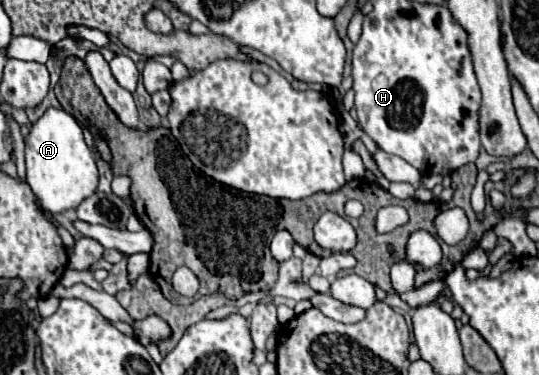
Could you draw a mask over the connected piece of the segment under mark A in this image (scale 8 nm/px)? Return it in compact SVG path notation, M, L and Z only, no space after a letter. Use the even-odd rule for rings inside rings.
M49 108L33 126L25 140L25 162L27 162L27 184L31 186L41 208L59 214L75 210L85 198L97 190L99 172L95 166L93 152L83 140L83 132L75 118L59 108Z

